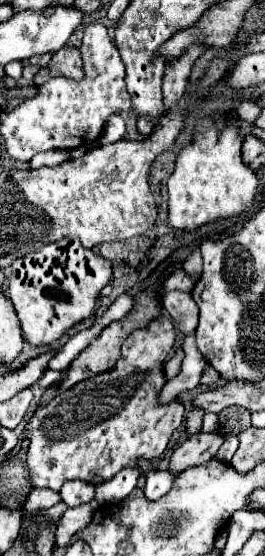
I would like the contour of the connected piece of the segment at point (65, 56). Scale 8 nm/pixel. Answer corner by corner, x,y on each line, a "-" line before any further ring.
62,47
60,51
54,53
54,57
50,59
50,63
46,67
42,67
36,75
36,85
42,85
44,81
52,79
52,77
74,77
80,79
82,77
82,59
80,59
80,49
78,47

